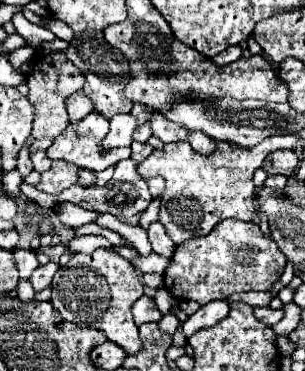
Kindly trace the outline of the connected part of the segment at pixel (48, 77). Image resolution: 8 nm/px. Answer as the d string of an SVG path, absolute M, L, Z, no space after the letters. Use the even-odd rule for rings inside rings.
M54 52L54 54L38 54L32 60L32 72L28 76L28 100L32 102L32 106L36 108L36 116L34 116L34 126L32 126L32 134L34 138L50 138L50 130L56 134L56 126L66 126L68 124L68 112L64 108L64 100L66 96L82 90L82 74L80 72L72 72L72 64L66 60L64 52Z

